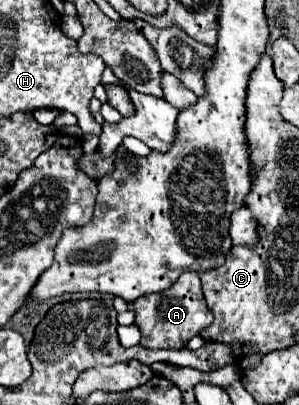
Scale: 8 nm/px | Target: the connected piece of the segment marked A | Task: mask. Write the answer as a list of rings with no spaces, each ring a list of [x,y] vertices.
[[[182,272],[182,276],[164,292],[138,298],[134,304],[134,324],[140,328],[140,346],[144,348],[184,348],[184,344],[198,336],[200,330],[212,324],[212,314],[204,304],[202,284],[196,272]]]

